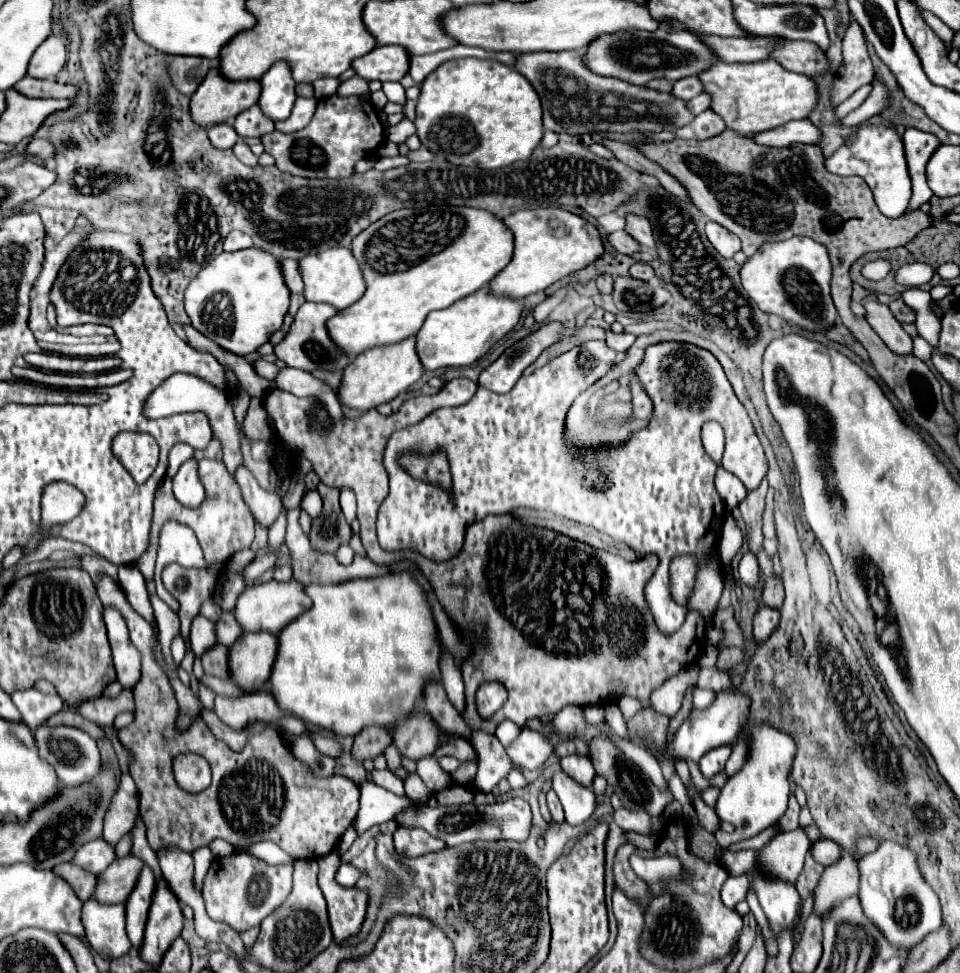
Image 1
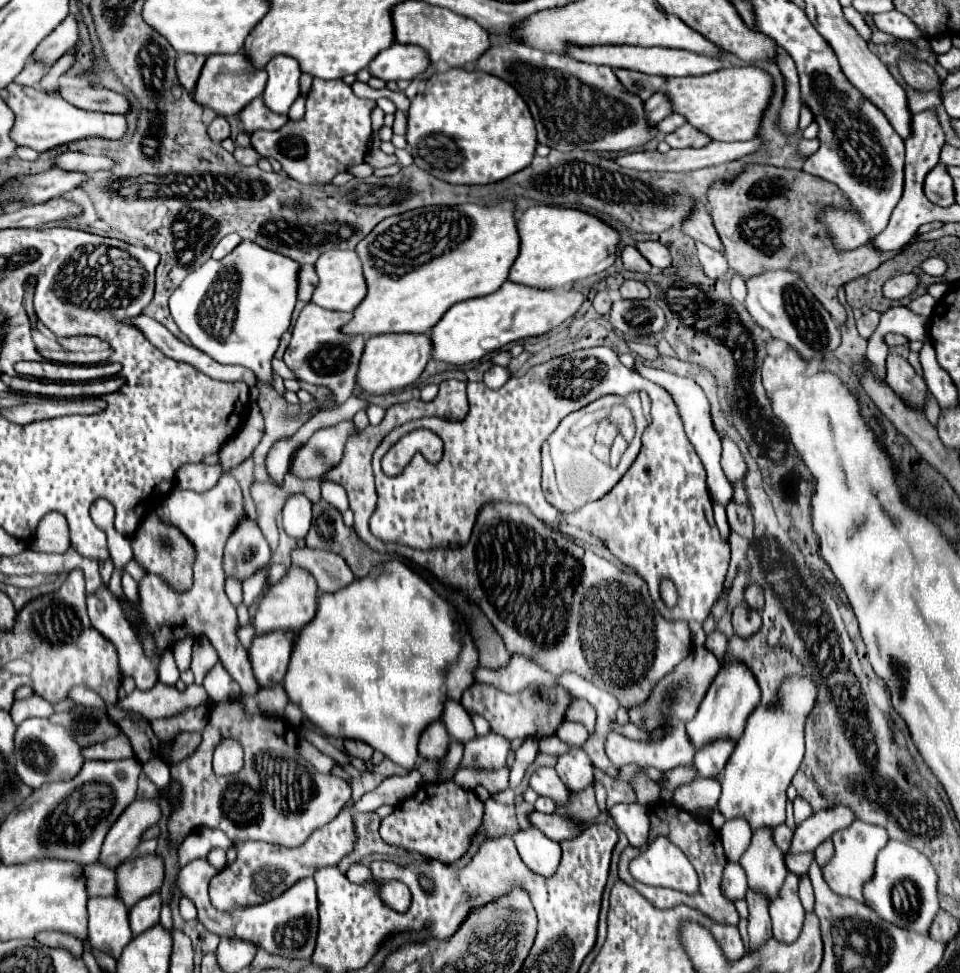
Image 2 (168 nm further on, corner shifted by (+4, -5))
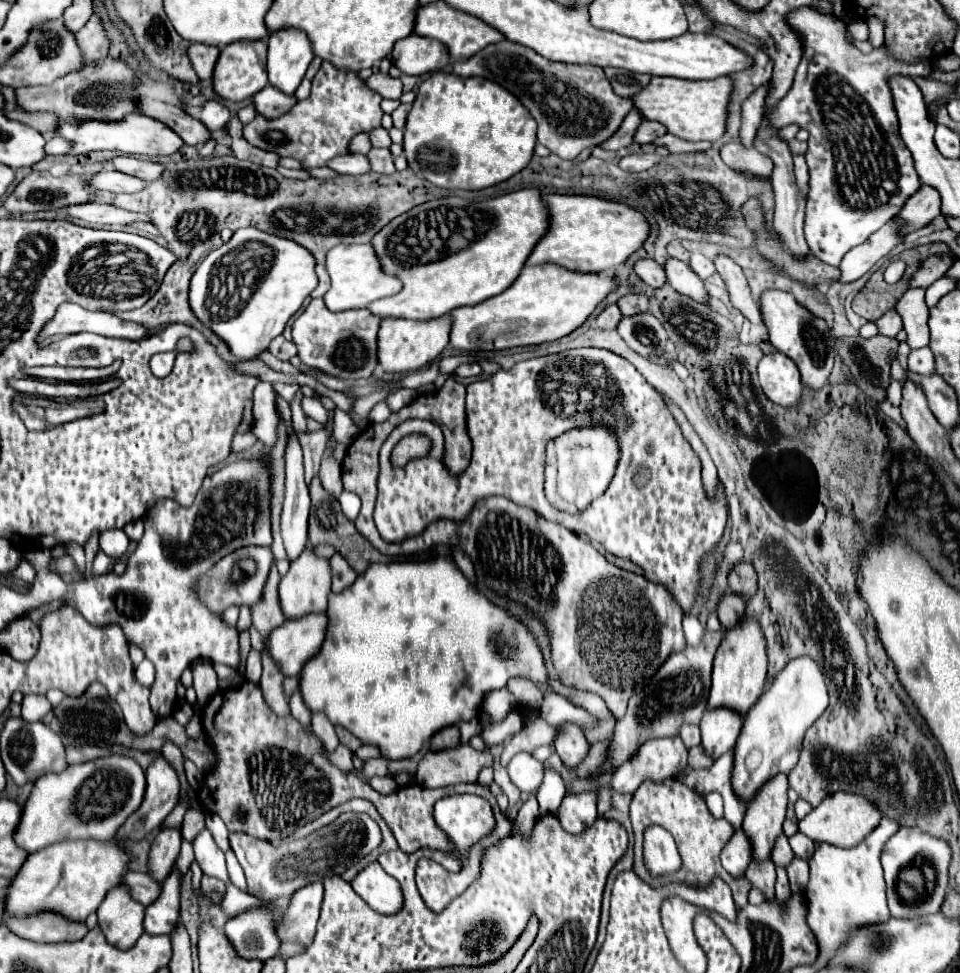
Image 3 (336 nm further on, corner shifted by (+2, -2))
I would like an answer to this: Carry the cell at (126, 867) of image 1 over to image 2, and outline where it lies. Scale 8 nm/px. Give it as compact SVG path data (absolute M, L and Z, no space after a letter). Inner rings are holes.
M144 855L116 867L120 877L118 897L132 907L142 897L156 893L164 881L164 861L158 855Z

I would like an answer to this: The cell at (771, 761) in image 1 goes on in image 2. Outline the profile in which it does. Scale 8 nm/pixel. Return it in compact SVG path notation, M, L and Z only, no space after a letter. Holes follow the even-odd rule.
M790 675L784 677L782 685L778 687L774 703L758 705L752 711L744 735L736 741L736 749L732 751L722 775L722 795L718 801L718 809L726 819L742 817L754 830L760 827L776 827L786 821L786 789L804 757L804 723L808 713L812 713L816 705L816 697L816 683L808 675Z

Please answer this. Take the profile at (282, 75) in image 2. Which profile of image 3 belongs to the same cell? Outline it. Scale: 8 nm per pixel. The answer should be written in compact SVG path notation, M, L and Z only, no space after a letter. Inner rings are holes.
M296 28L280 30L268 38L268 82L284 94L294 94L300 86L314 52L306 34Z

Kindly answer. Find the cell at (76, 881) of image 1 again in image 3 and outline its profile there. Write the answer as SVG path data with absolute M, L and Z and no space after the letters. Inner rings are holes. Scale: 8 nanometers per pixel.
M126 872L120 886L126 886L130 890L130 896L144 906L154 902L160 894L160 884L144 872Z

